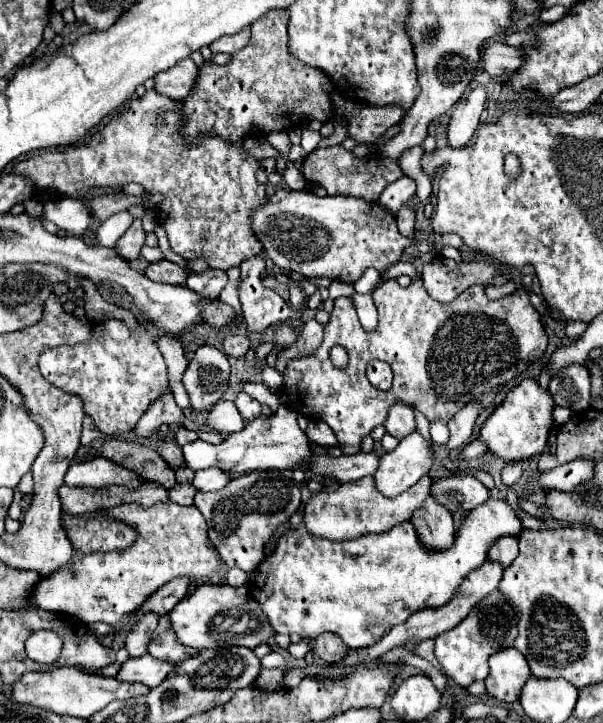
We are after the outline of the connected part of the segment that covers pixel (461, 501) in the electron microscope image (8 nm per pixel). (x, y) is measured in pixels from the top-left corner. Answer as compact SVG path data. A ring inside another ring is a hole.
M474 476L434 478L430 492L450 512L470 512L490 498L490 490Z

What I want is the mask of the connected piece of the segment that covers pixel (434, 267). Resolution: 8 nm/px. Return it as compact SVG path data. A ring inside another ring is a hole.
M436 256L424 266L422 280L434 300L452 302L472 284L488 286L496 274L500 274L500 268L482 260L454 262L444 256Z

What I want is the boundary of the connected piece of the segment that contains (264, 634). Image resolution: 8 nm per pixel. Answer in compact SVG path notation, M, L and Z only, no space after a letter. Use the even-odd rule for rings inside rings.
M200 584L192 594L182 598L172 610L172 630L184 646L198 650L216 648L222 644L236 644L254 650L258 644L268 642L274 636L274 628L268 620L262 620L264 612L260 604L248 594L246 586L232 588L228 584Z

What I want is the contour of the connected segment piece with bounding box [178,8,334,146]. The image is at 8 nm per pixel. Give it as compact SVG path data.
M274 8L250 26L252 36L250 36L248 46L244 46L240 52L232 54L232 60L228 64L218 66L216 62L204 62L200 66L194 88L190 90L190 94L184 100L180 100L182 124L178 128L178 136L188 146L198 146L202 140L216 138L216 136L224 142L234 144L234 142L244 140L250 132L270 134L274 130L282 132L282 130L300 128L312 120L318 120L322 124L332 120L332 116L334 116L332 98L330 98L330 92L324 90L324 84L332 84L332 82L326 74L322 74L322 70L300 66L300 62L296 62L296 58L292 58L288 54L286 24L288 24L288 12Z

